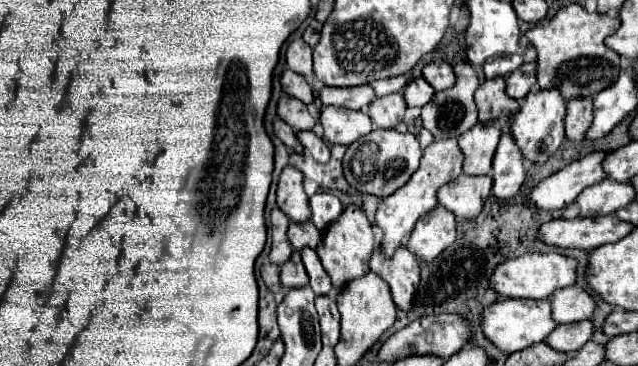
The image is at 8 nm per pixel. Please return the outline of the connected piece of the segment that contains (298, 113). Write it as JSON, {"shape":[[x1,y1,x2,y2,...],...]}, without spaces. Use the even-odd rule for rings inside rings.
{"shape":[[284,94,284,96,280,98,280,102,278,102,278,116,280,116,286,124,290,124,296,132,312,130,314,124,316,124,316,120,314,120,314,116,308,112,306,104,300,102,300,100,296,100,296,98,292,98,292,96,288,96,288,94]]}

